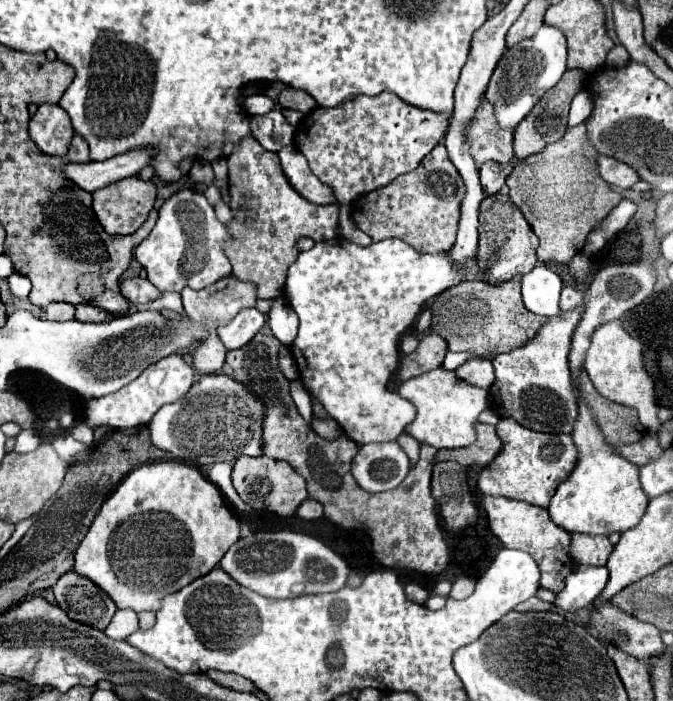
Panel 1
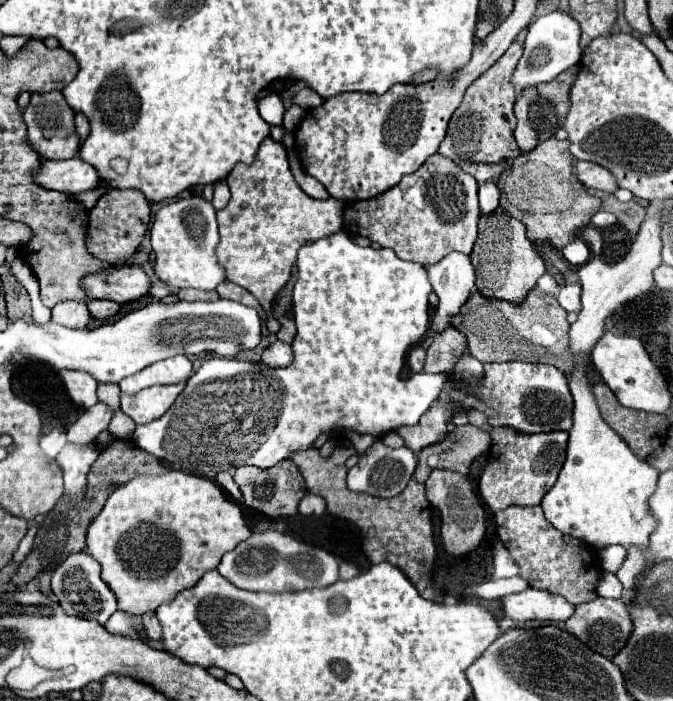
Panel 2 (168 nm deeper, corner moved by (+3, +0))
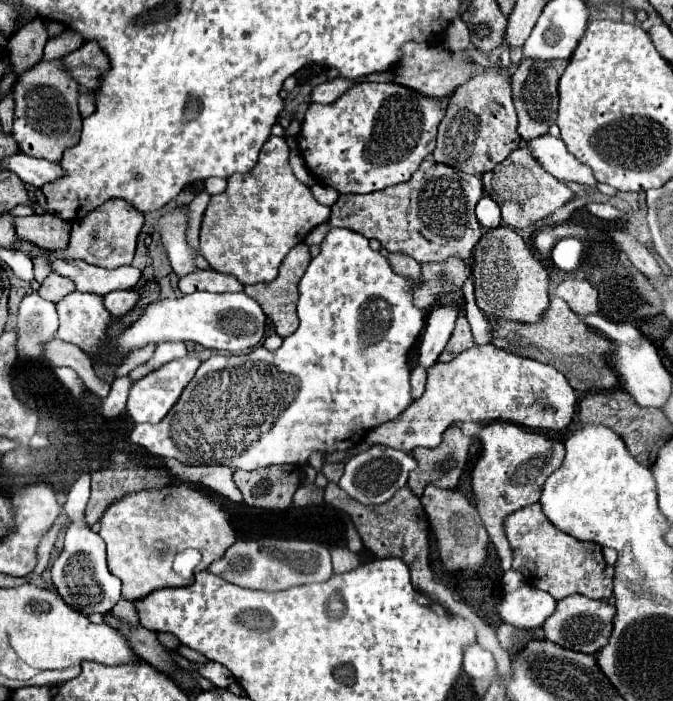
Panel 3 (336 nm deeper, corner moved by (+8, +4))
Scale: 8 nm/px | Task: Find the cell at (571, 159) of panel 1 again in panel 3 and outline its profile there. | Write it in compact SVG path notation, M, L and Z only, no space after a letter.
M526 144L522 148L516 148L500 166L496 166L490 172L482 174L482 186L484 192L496 200L496 204L502 210L502 220L504 224L512 228L528 228L534 222L550 216L554 210L564 206L568 200L574 198L572 190L556 180L552 174L548 174L532 156Z

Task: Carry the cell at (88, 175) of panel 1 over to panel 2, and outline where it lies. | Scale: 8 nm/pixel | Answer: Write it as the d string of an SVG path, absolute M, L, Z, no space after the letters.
M77 156L69 160L57 160L57 162L45 160L39 168L37 184L65 194L81 194L97 188L99 174L91 164L83 162Z

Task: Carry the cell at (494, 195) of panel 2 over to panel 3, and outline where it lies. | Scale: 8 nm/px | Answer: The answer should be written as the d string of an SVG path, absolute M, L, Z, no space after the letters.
M484 194L484 196L480 198L480 202L476 204L476 218L478 218L480 226L486 228L486 230L496 228L496 226L502 224L500 208L498 208L498 204L496 204L488 194Z

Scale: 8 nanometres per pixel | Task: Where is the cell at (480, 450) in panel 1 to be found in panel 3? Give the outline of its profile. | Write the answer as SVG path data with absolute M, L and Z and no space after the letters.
M450 426L444 432L440 446L412 450L412 456L418 462L418 468L412 470L408 478L412 494L420 498L428 484L438 488L456 488L468 458L468 448L470 438L464 436L460 428Z

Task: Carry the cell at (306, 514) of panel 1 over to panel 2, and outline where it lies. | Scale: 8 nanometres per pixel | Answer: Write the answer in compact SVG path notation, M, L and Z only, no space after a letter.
M305 494L305 498L299 502L299 514L303 514L303 516L323 516L325 514L325 500L321 496Z

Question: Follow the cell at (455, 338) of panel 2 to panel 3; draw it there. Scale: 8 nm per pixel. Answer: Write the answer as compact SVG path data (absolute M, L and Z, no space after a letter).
M460 314L458 320L456 320L454 332L452 332L444 352L440 354L440 362L450 362L454 356L458 356L460 352L464 352L464 350L468 350L472 346L474 346L474 336L470 332L470 324L468 324L466 316Z

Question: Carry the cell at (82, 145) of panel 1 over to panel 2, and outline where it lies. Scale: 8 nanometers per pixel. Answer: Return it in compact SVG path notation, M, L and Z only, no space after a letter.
M75 114L75 130L77 130L77 136L81 142L85 142L87 134L89 134L89 122L83 114Z

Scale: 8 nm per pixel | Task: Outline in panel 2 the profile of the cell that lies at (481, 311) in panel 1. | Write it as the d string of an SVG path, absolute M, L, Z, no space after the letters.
M475 290L461 306L461 312L451 318L451 326L465 334L469 354L479 362L545 362L557 366L563 374L569 374L573 358L569 354L569 322L565 316L567 312L555 298L549 302L549 298L541 298L537 290L529 290L521 304L485 298Z

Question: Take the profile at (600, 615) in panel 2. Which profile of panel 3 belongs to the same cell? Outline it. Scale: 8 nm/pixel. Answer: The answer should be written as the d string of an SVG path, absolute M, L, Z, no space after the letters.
M572 594L556 602L554 614L548 616L546 622L542 624L544 638L574 652L596 654L608 642L614 616L616 616L616 608L606 600L592 600L582 594Z

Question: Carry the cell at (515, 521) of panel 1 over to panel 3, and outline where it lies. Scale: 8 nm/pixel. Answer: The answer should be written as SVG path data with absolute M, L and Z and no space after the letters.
M540 504L526 506L510 514L504 522L506 536L514 550L514 564L518 572L524 574L526 582L534 588L548 592L554 600L560 600L570 594L584 594L596 600L608 600L612 596L612 576L614 566L608 566L602 548L592 542L576 540L560 532L542 512Z

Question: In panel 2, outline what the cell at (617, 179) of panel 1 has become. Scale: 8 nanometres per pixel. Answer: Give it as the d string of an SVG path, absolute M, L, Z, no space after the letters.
M575 160L575 174L587 188L597 188L603 192L615 192L619 188L617 178L609 170L605 170L603 166L597 166L593 162Z

